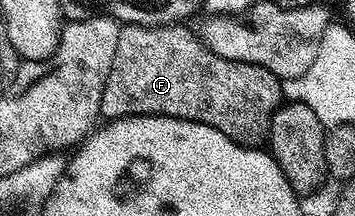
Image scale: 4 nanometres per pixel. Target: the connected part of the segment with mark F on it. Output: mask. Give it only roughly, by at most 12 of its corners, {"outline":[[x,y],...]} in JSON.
{"outline":[[187,25],[120,26],[100,116],[262,144],[279,76]]}

